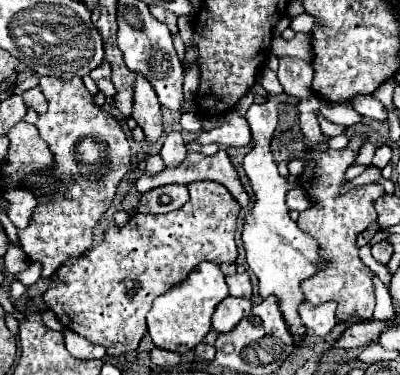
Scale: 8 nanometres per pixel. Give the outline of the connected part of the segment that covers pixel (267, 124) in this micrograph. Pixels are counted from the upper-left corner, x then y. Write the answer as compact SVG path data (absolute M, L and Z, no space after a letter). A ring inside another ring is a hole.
M285 94L269 95L268 101L264 104L252 104L247 112L247 124L253 134L255 146L243 160L243 168L249 176L249 182L255 192L255 204L245 216L245 226L243 226L243 246L247 250L247 264L253 270L253 274L259 278L259 294L263 298L275 294L281 300L281 312L287 318L287 324L291 330L295 330L297 338L305 336L305 326L297 314L297 306L301 304L303 296L299 290L299 282L303 278L309 278L317 270L317 242L303 234L297 224L289 218L289 208L285 204L285 194L287 190L297 186L297 178L285 180L277 172L277 164L273 156L269 154L269 142L273 138L273 132L277 127L277 104L285 102L288 104L298 104L292 96Z

